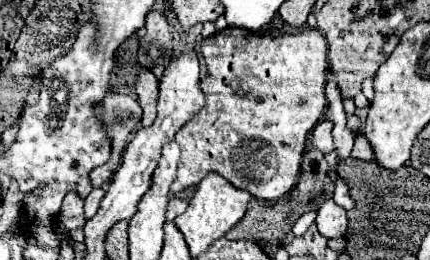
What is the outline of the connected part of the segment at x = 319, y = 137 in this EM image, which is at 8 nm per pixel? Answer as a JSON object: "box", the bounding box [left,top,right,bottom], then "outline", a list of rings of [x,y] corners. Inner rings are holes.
{"box":[311,119,333,153],"outline":[[[323,119],[323,121],[311,131],[311,143],[313,143],[313,149],[319,149],[319,151],[323,151],[323,153],[333,151],[331,127],[333,127],[333,123],[327,121],[327,119]]]}

